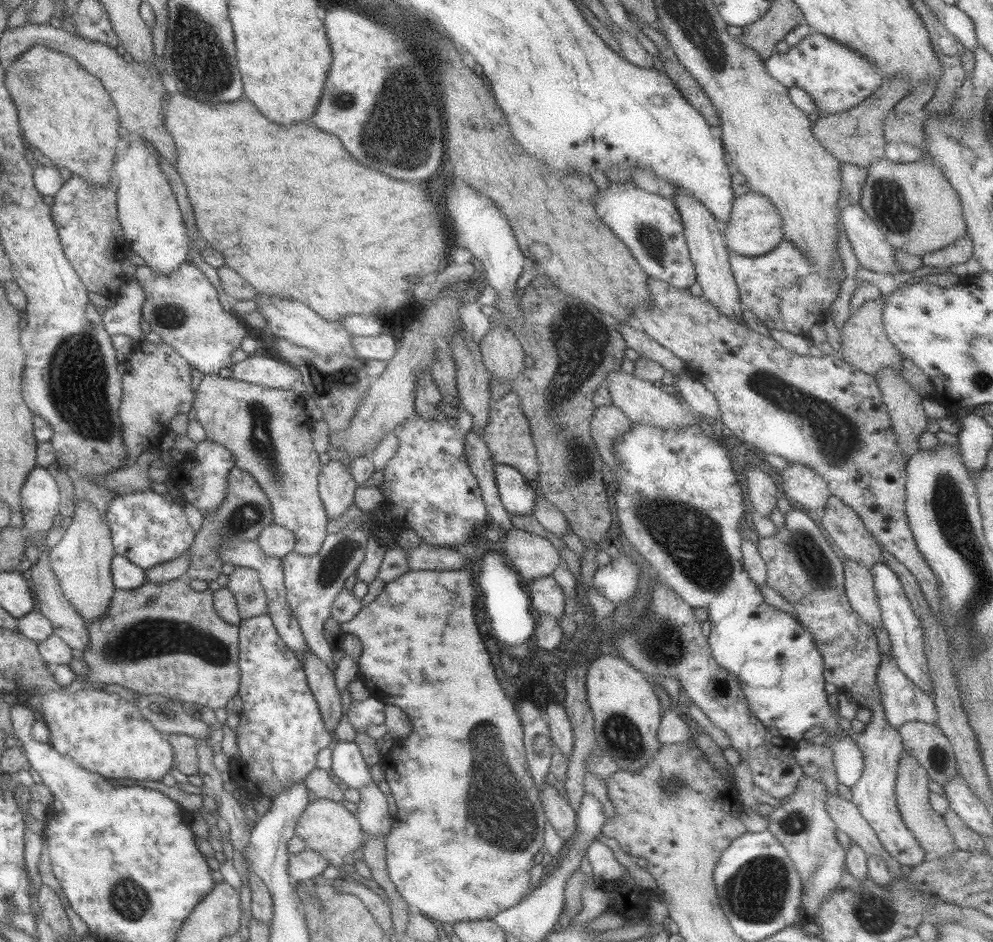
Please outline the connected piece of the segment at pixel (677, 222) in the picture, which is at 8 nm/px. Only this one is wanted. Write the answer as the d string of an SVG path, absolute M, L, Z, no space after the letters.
M634 166L632 177L633 183L609 182L609 188L599 190L594 196L596 213L629 248L648 277L689 289L697 282L697 275L684 238L681 214L673 202L678 188L640 166Z

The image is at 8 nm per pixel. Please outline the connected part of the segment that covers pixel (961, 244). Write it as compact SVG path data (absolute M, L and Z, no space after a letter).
M966 233L940 250L927 252L921 256L921 259L925 266L940 270L953 266L953 264L962 264L971 257L973 257L973 240Z

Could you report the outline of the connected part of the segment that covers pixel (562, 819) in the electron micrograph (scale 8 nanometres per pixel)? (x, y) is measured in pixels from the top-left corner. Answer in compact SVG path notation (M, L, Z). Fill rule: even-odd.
M547 780L541 786L539 797L547 820L563 839L567 839L577 829L577 813L567 799L560 795L558 789Z

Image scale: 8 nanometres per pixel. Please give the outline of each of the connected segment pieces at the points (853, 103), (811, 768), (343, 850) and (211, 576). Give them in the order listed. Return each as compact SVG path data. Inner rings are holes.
M810 32L797 45L791 46L784 56L770 56L765 62L767 71L786 88L798 87L807 92L817 106L820 116L828 116L856 108L884 82L879 68L860 51L818 32Z
M801 739L793 752L796 761L808 776L819 778L828 791L836 793L839 780L834 756L830 748L816 742Z
M320 798L306 805L296 823L295 834L307 842L308 849L319 852L330 864L341 869L345 869L347 858L358 850L366 837L358 817L348 811L342 802Z
M236 466L232 467L227 476L224 500L213 513L203 514L202 526L195 532L194 542L187 550L189 565L184 574L184 580L194 579L207 582L217 580L223 569L223 558L219 553L221 544L227 544L232 540L237 542L255 540L264 527L272 523L274 523L273 512L269 498L264 494L256 479L249 472Z

